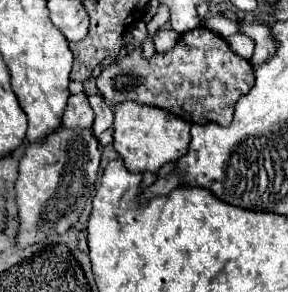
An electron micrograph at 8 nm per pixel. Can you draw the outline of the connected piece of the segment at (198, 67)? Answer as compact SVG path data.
M203 26L179 36L177 44L169 52L155 54L153 58L145 58L141 46L135 46L133 52L129 52L125 58L117 60L115 64L107 66L97 76L97 90L103 96L107 106L113 108L119 102L133 100L137 104L163 108L163 110L183 118L189 124L215 122L219 126L229 126L233 120L233 110L235 110L237 100L241 96L245 96L251 88L253 88L253 66L251 66L251 62L245 58L239 58L219 34L215 34Z

